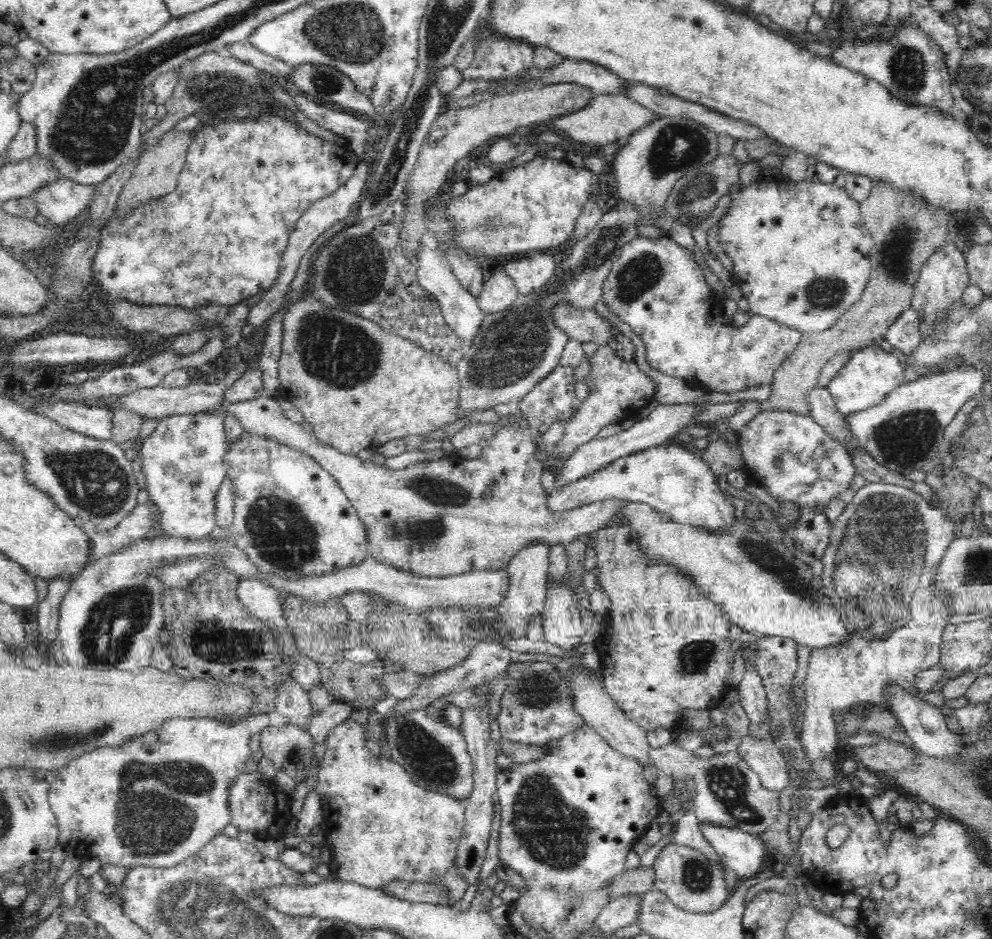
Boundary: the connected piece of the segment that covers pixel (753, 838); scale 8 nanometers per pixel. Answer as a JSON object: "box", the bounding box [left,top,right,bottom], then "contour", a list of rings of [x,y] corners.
{"box":[700,823,768,880],"contour":[[[708,823],[700,824],[700,830],[720,861],[737,874],[738,880],[754,878],[767,867],[768,845],[759,836],[734,828],[714,827]]]}

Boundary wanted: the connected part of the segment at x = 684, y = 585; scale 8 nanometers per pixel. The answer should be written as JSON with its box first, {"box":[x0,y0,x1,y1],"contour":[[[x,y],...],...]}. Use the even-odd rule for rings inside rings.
{"box":[588,523,734,732],"contour":[[[626,523],[623,525],[612,525],[612,527],[602,527],[596,529],[588,535],[588,544],[594,550],[596,556],[596,570],[598,570],[597,584],[600,585],[601,591],[610,600],[609,610],[605,617],[601,618],[601,631],[597,636],[595,648],[601,657],[603,664],[603,684],[607,693],[626,711],[626,716],[635,720],[644,730],[654,732],[658,728],[666,728],[671,730],[672,727],[678,726],[682,721],[682,712],[684,710],[710,709],[719,706],[719,702],[728,691],[726,685],[727,679],[731,674],[732,662],[734,662],[734,654],[730,650],[730,625],[731,622],[725,614],[725,608],[722,604],[713,602],[706,595],[706,591],[702,591],[699,584],[693,580],[693,576],[689,576],[687,572],[683,572],[681,568],[677,568],[675,564],[667,564],[667,562],[659,562],[653,560],[649,556],[649,552],[645,552],[641,538],[637,538],[636,531]]]}

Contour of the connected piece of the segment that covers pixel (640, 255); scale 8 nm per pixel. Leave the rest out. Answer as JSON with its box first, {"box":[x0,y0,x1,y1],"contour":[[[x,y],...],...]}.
{"box":[601,234,803,393],"contour":[[[639,234],[620,249],[619,257],[613,262],[604,281],[601,296],[602,304],[620,322],[629,324],[645,343],[646,362],[650,368],[668,376],[685,378],[708,393],[732,393],[770,384],[776,369],[800,345],[803,334],[760,314],[752,314],[748,324],[741,327],[710,324],[710,328],[706,328],[708,318],[716,308],[717,298],[710,290],[704,270],[700,268],[690,249],[676,244],[672,238],[646,238]]]}

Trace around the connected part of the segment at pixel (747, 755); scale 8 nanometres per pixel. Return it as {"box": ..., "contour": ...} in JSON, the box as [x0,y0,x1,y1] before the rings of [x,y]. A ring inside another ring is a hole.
{"box":[736,732,790,792],"contour":[[[748,732],[736,750],[740,758],[760,777],[764,788],[781,792],[790,786],[789,762],[784,759],[782,749],[772,739],[771,733],[765,738],[756,738]]]}

